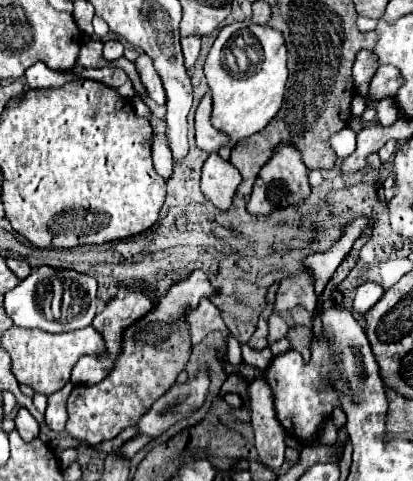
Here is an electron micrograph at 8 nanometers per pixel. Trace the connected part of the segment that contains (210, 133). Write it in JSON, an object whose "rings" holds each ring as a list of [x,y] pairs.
{"rings":[[[207,92],[195,112],[195,140],[197,146],[205,152],[217,152],[219,146],[223,144],[223,140],[227,140],[225,136],[221,136],[221,132],[215,132],[215,128],[211,128],[211,94]]]}

